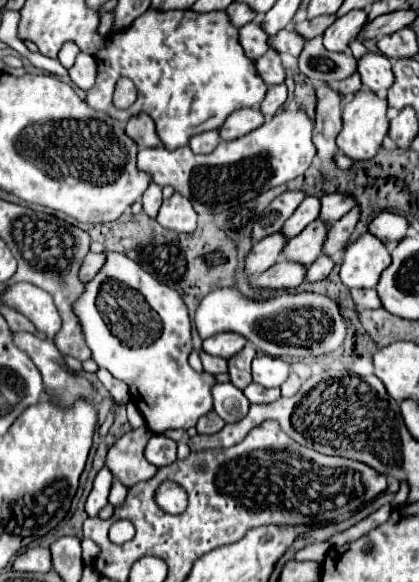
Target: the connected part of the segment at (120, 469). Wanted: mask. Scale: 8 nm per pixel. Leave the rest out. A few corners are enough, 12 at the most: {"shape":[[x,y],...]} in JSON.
{"shape":[[147,427],[131,429],[107,453],[105,465],[125,487],[157,469],[143,457]]}

